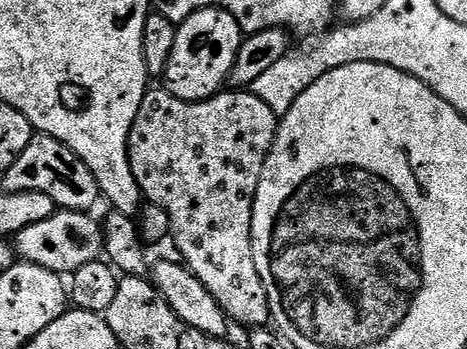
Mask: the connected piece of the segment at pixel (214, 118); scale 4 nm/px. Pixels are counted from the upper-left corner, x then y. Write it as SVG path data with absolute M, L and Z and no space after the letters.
M147 88L144 103L140 103L140 111L132 123L132 175L140 183L143 198L151 205L164 207L170 217L170 237L178 248L177 256L208 287L208 295L216 299L231 322L243 321L249 327L269 326L272 318L268 291L264 291L252 255L252 215L258 176L264 171L266 156L278 134L279 114L249 91L223 91L207 101L185 101L158 89Z

